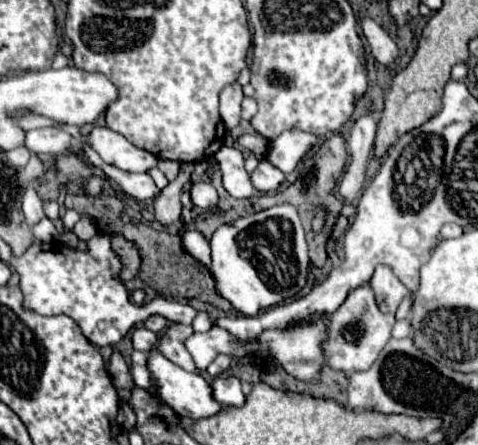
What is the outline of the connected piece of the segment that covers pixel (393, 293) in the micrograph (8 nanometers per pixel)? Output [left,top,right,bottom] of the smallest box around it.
[370,265,410,313]

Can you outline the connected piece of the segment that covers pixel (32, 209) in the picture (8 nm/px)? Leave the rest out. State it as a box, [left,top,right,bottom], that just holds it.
[22,185,44,225]

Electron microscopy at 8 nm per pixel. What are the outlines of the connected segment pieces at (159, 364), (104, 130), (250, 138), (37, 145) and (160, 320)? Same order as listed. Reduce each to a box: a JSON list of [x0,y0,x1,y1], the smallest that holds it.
[[148,349,222,419],[84,127,158,171],[238,133,268,159],[26,127,72,155],[144,315,168,333]]

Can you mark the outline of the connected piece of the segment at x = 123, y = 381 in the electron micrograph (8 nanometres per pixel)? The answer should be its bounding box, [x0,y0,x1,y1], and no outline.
[108,351,134,401]

